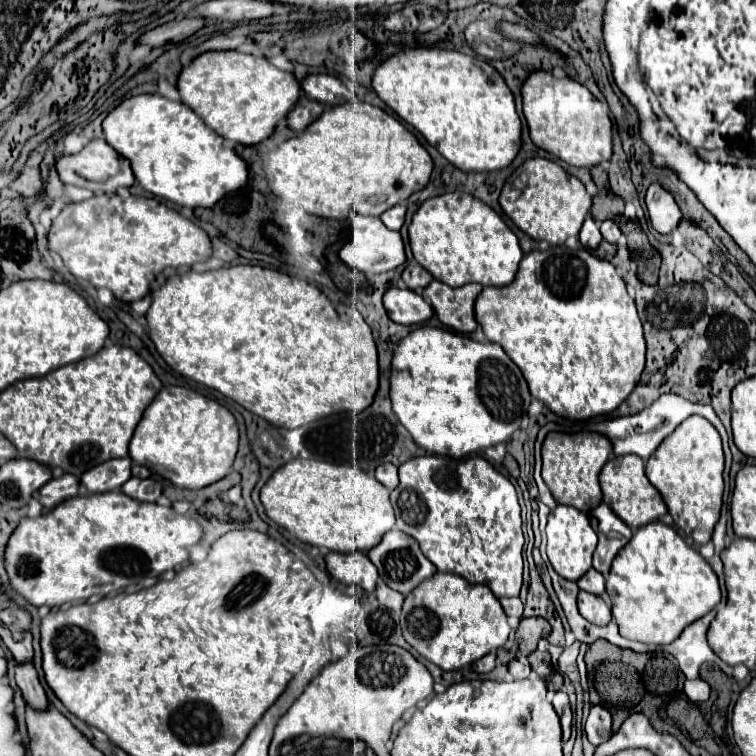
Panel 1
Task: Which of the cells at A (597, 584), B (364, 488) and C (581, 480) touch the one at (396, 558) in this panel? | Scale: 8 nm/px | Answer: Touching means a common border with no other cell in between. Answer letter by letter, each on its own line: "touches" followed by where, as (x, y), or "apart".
A: apart
B: touches (381, 538)
C: apart

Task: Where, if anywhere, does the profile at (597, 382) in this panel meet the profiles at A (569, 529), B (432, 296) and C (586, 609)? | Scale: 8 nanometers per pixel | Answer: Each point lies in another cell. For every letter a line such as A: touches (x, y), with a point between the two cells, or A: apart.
A: apart
B: touches (474, 306)
C: apart

